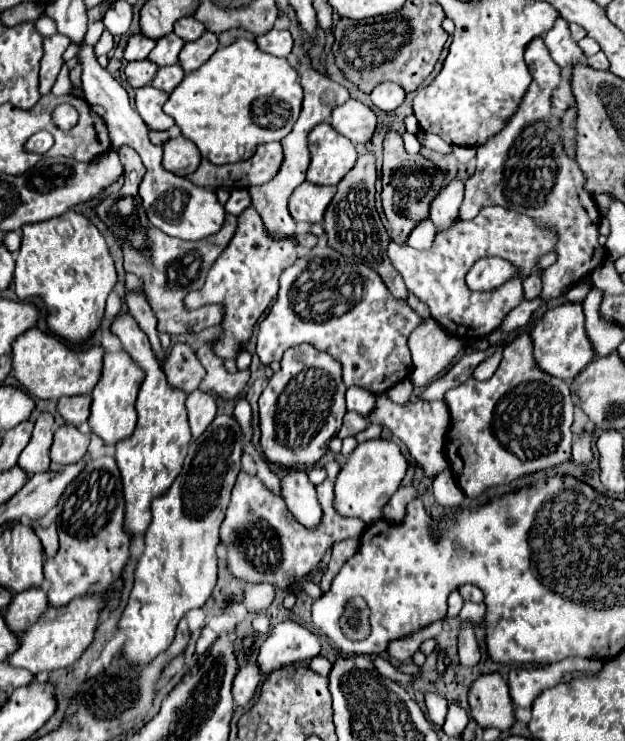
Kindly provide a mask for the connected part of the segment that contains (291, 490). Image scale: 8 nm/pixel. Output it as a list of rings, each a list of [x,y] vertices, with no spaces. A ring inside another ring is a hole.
[[[290,470],[280,480],[280,492],[288,510],[296,520],[300,520],[300,524],[308,528],[320,524],[320,504],[316,504],[316,488],[302,470]]]

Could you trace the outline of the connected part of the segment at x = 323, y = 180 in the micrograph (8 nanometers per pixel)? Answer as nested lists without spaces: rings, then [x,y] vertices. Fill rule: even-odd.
[[[328,122],[312,128],[308,134],[308,150],[310,166],[306,180],[318,186],[336,186],[358,158],[354,144],[336,134]]]

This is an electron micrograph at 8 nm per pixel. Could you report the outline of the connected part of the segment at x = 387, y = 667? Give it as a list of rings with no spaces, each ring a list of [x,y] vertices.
[[[376,657],[376,662],[373,662],[373,664],[380,674],[395,682],[408,684],[412,680],[411,674],[399,672],[399,670],[390,663],[387,657]]]

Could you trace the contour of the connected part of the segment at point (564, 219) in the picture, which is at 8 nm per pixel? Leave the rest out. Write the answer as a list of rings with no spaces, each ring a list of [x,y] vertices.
[[[542,38],[532,40],[526,48],[526,64],[532,74],[532,84],[524,96],[520,112],[504,126],[500,136],[478,148],[476,174],[466,180],[464,202],[458,218],[474,218],[482,206],[504,206],[534,218],[540,226],[554,228],[558,242],[554,246],[556,264],[542,274],[542,298],[558,298],[560,292],[588,276],[600,262],[606,260],[604,248],[598,244],[600,210],[594,198],[584,190],[586,178],[578,162],[572,162],[562,146],[560,118],[552,118],[552,92],[562,82],[562,70],[552,60]]]

